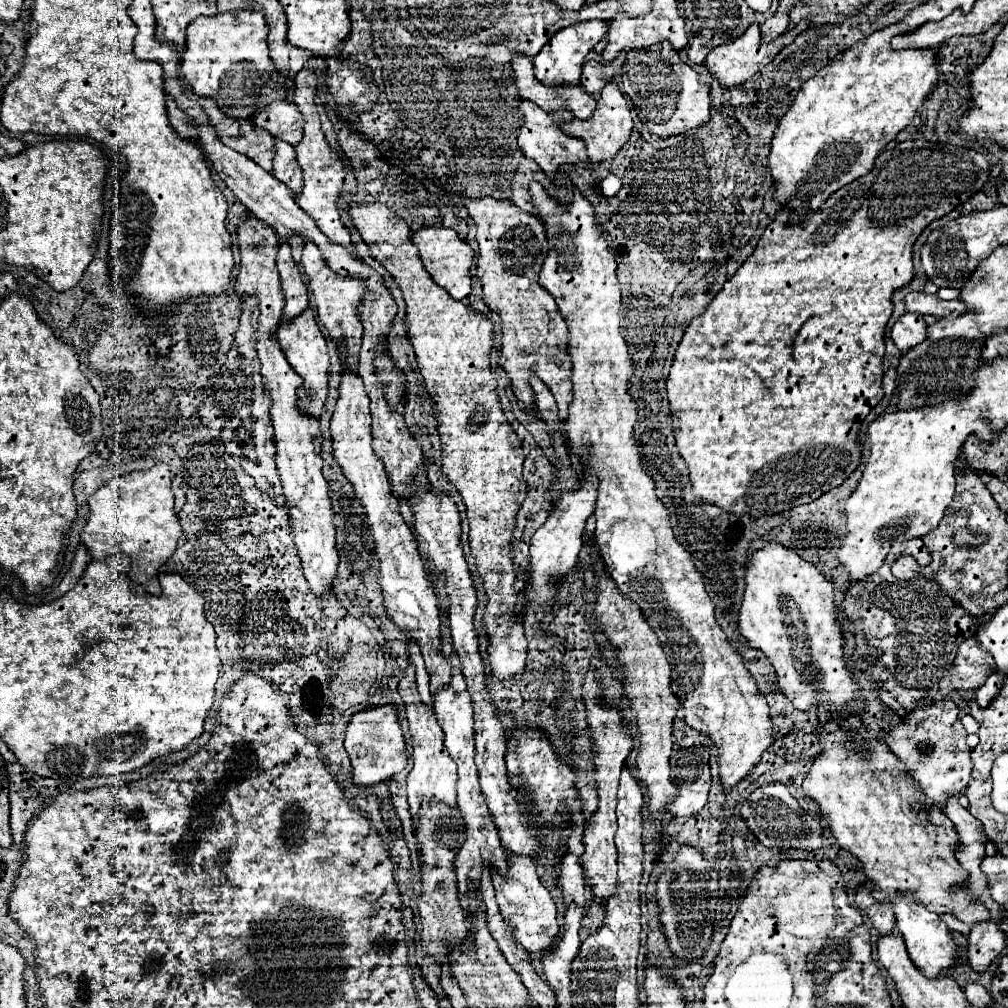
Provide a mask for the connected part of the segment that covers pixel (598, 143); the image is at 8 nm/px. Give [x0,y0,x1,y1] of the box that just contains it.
[561,83,633,163]

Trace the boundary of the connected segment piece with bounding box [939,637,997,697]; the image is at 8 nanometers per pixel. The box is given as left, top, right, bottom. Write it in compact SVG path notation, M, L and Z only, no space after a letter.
M965 639L959 645L959 653L953 661L953 667L945 673L939 683L939 693L951 697L951 687L957 691L971 691L981 687L989 675L997 671L997 665L989 651L979 647L977 639Z

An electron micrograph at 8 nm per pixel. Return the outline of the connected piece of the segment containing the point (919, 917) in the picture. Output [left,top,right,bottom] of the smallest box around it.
[891,895,959,979]

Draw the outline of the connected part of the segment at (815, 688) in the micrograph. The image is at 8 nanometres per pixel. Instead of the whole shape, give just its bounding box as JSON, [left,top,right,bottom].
[739,543,861,723]

